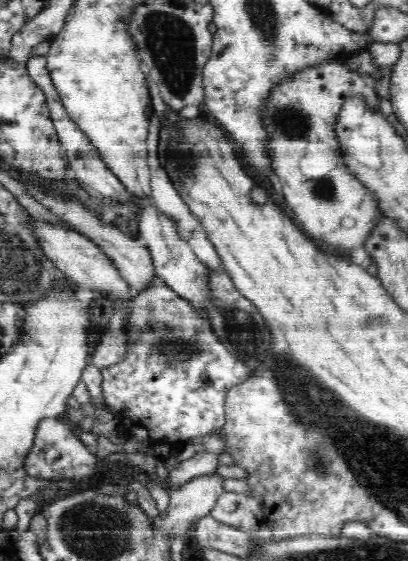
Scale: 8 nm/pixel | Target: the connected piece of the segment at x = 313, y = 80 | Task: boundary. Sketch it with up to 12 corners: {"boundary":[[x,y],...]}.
{"boundary":[[339,58],[275,84],[259,110],[279,190],[312,240],[349,250],[381,222],[343,165]]}

